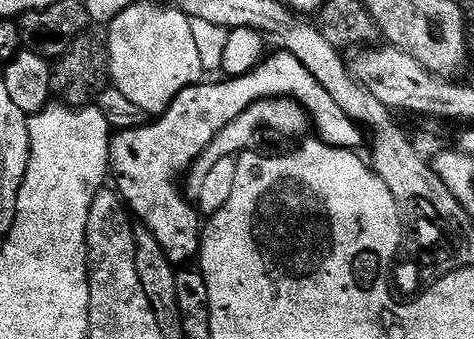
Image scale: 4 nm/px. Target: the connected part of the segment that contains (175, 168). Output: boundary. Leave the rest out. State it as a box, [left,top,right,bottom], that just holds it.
[110,50,366,266]

